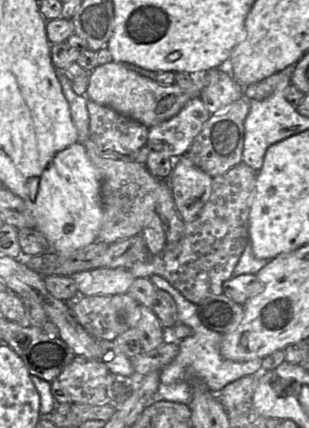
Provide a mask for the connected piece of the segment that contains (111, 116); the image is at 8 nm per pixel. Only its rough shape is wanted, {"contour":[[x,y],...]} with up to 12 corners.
{"contour":[[87,101],[90,139],[105,157],[134,161],[149,128]]}

